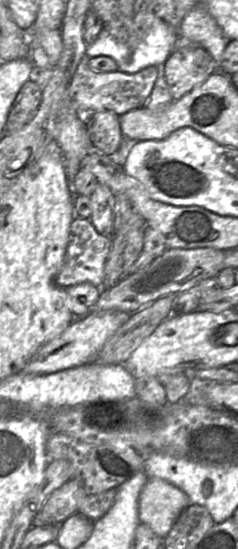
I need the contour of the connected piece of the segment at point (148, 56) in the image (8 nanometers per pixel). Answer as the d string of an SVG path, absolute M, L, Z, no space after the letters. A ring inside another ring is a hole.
M156 18L136 47L121 43L102 28L97 38L86 45L85 55L87 58L111 57L117 63L118 70L136 73L148 66L162 66L173 51L177 38L171 26Z

